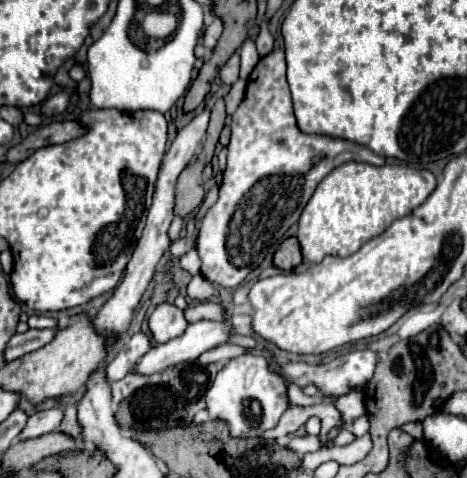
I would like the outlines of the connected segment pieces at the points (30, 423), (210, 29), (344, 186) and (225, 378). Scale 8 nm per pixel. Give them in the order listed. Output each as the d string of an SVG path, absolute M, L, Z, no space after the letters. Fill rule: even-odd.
M51 408L51 410L39 410L39 412L35 412L27 420L25 430L21 432L21 440L37 438L37 436L43 436L43 434L55 432L61 426L63 418L65 418L65 410L63 408Z
M213 18L213 22L205 28L205 34L203 34L203 44L205 44L205 50L211 52L215 48L215 44L219 42L221 38L221 32L223 32L223 22L221 18Z
M345 162L319 182L298 220L297 235L281 242L273 256L273 264L281 270L293 270L303 258L309 262L321 262L327 254L341 258L349 256L357 252L361 244L379 236L391 222L407 216L413 208L423 204L433 190L435 176L429 170L415 170L401 164L373 166Z
M243 354L233 358L215 378L205 394L207 412L211 420L223 420L229 426L233 438L261 436L265 430L275 428L281 414L287 410L287 388L281 376L267 368L267 362L259 356Z

